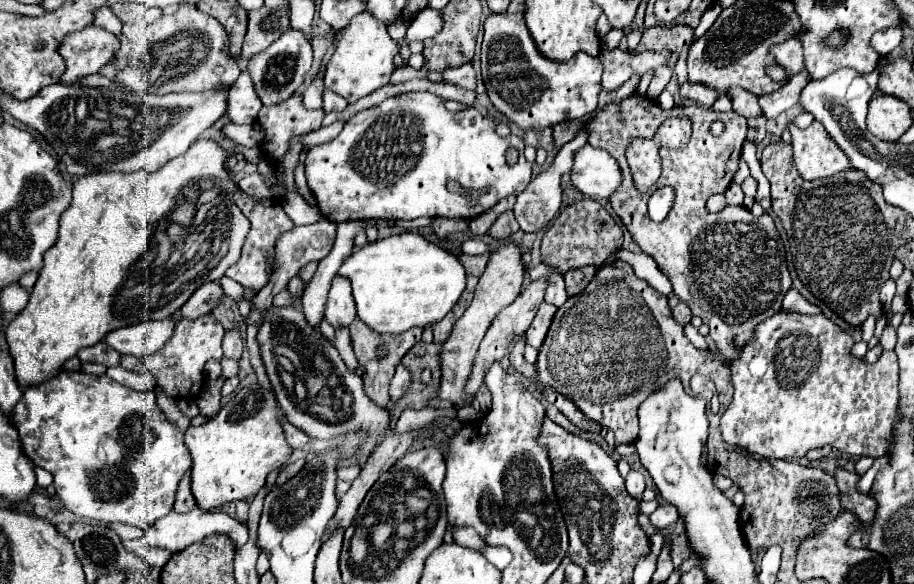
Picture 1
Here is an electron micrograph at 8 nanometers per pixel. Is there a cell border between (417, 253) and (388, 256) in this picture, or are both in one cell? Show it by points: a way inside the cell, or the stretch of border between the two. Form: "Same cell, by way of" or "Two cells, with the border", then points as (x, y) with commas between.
Same cell, by way of (403, 260)

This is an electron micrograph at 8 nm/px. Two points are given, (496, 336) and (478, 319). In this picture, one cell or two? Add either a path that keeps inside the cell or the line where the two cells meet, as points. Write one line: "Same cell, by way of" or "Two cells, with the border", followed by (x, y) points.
Two cells, with the border (471, 400), (465, 391), (465, 387), (470, 379), (480, 344), (494, 318), (516, 300), (524, 287)

